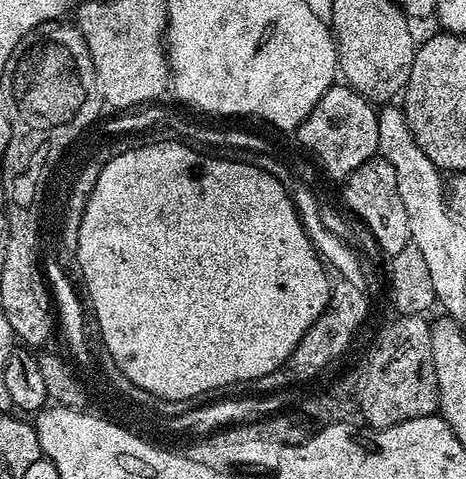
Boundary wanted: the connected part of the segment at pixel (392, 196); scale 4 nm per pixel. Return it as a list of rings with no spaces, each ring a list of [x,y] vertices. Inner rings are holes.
[[[379,156],[366,160],[362,168],[354,168],[348,178],[343,179],[344,202],[364,221],[366,229],[372,233],[372,238],[385,250],[388,256],[402,252],[410,244],[410,220],[406,220],[406,208],[402,205],[402,196],[398,192],[398,176],[394,176],[394,167],[386,159]]]

